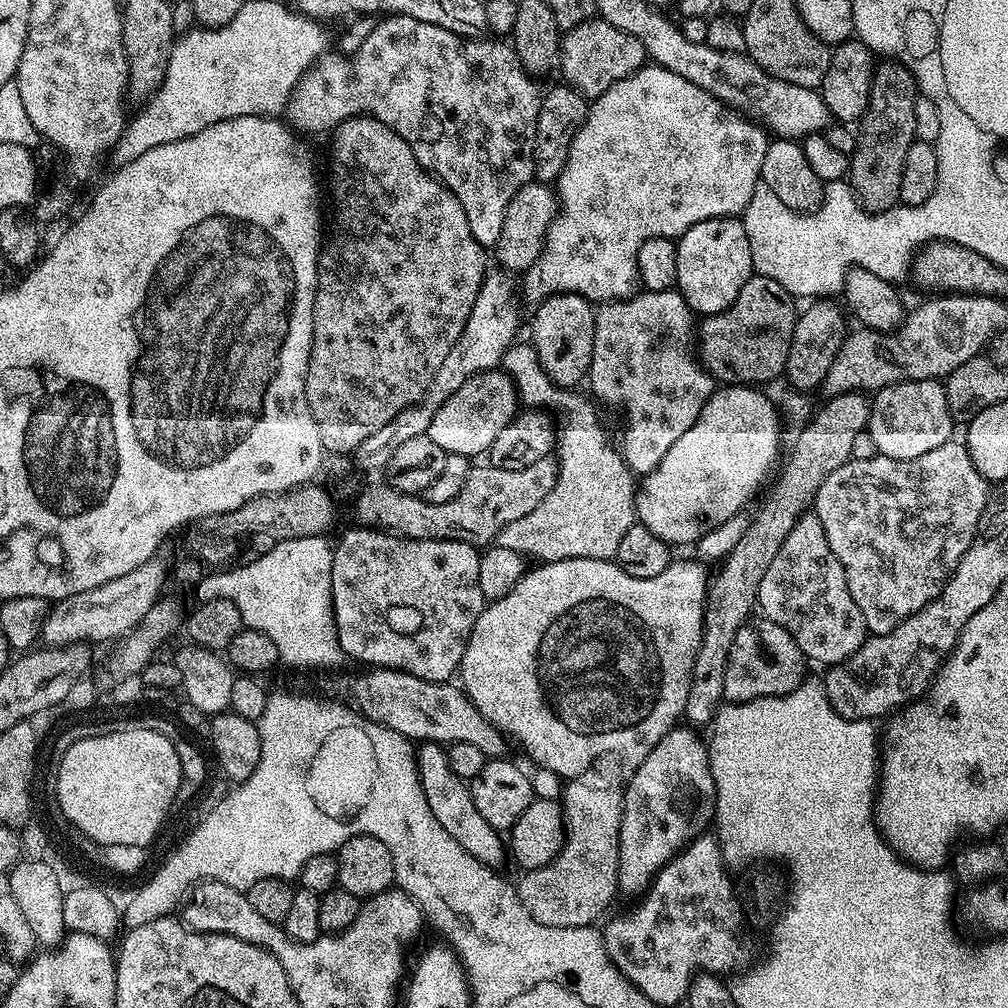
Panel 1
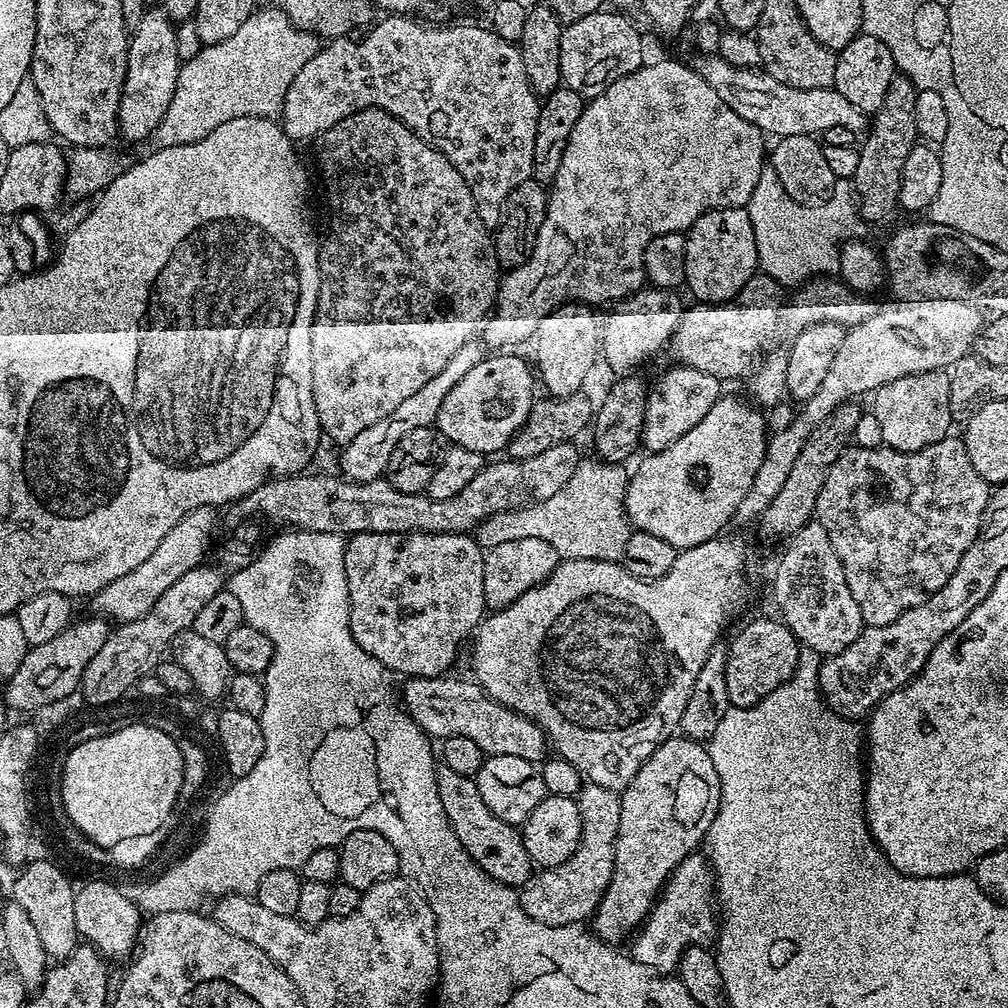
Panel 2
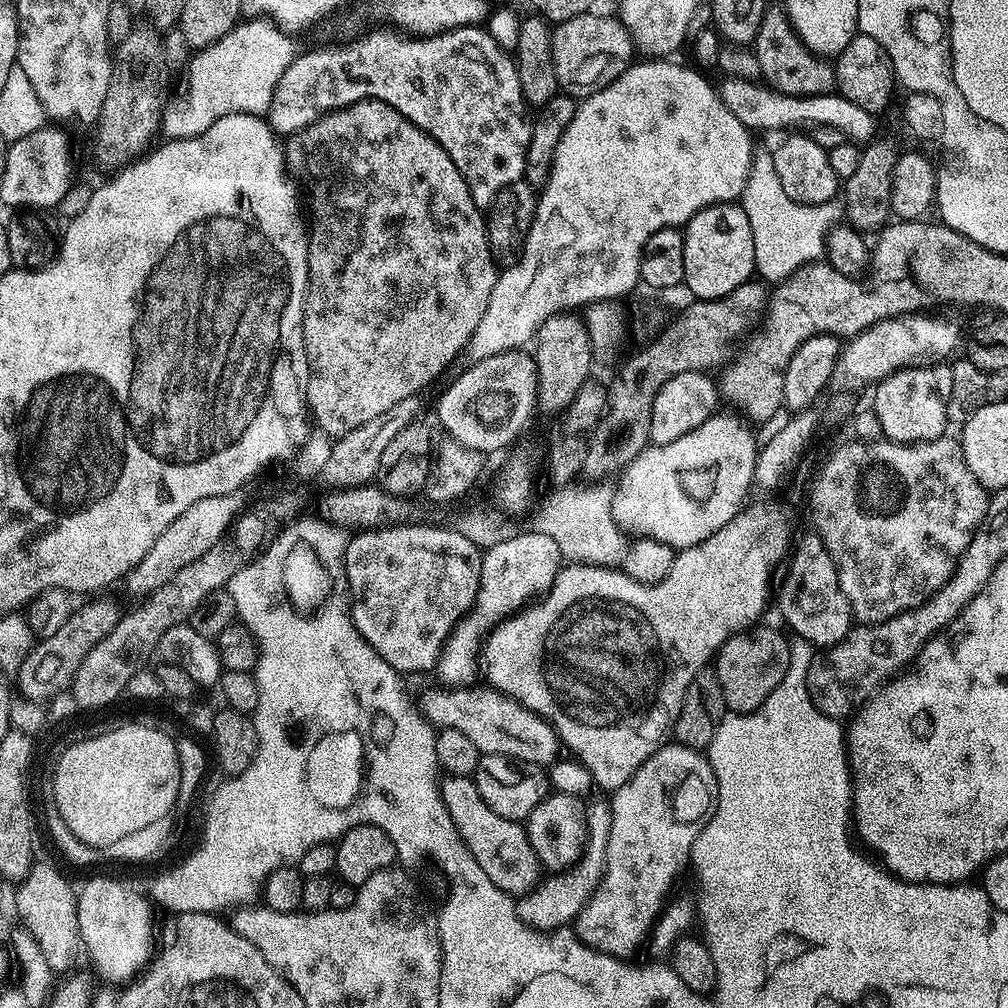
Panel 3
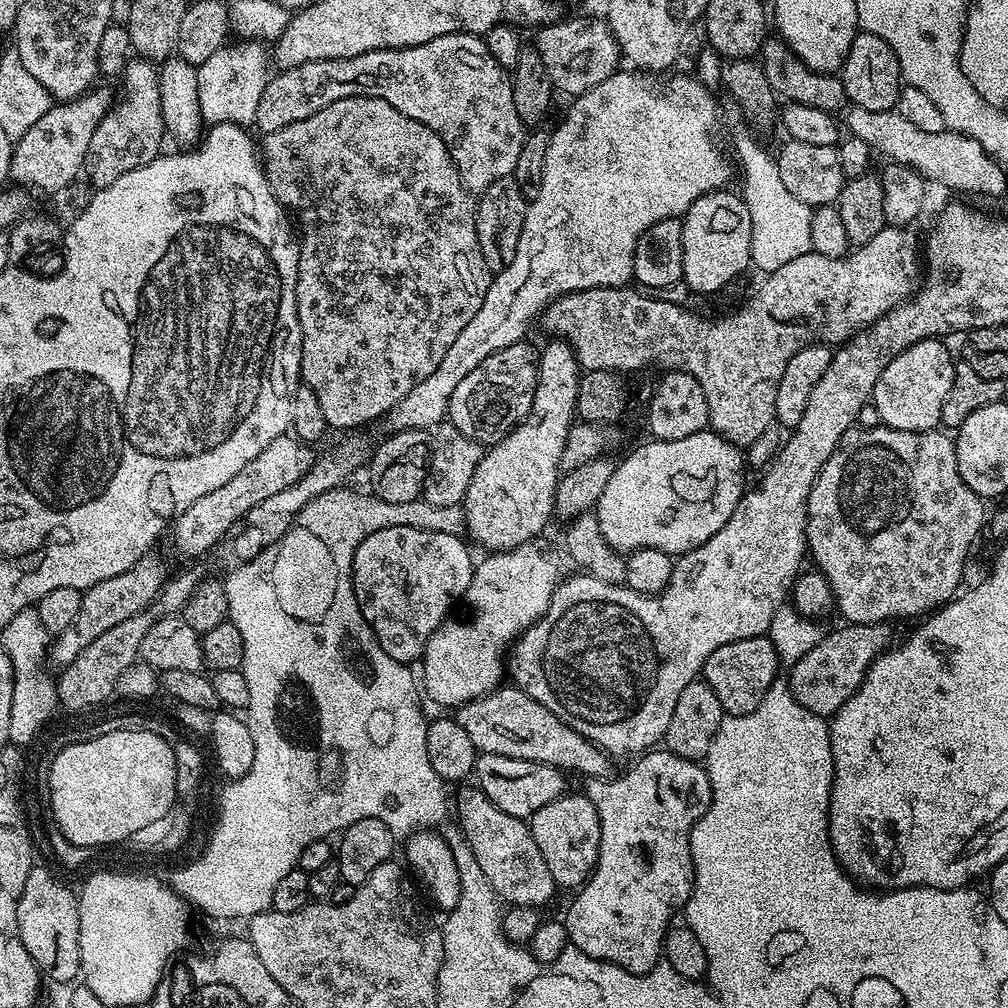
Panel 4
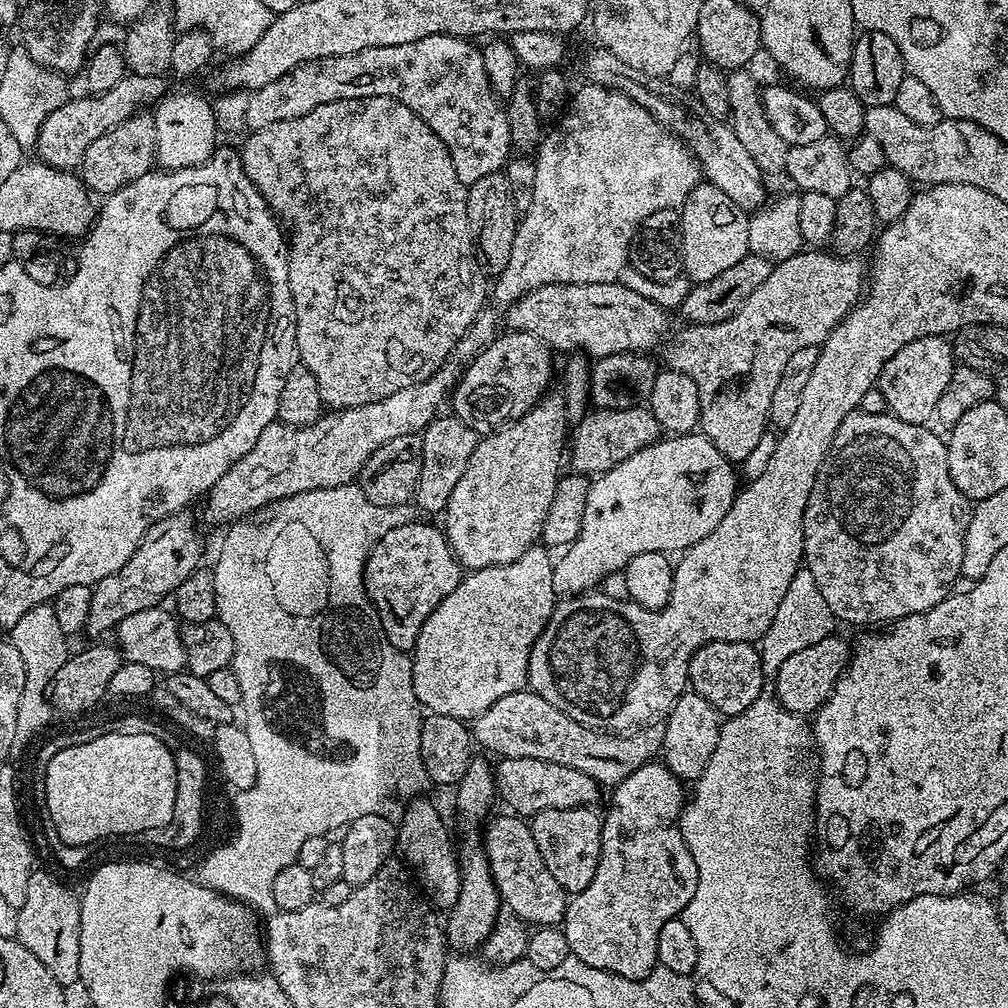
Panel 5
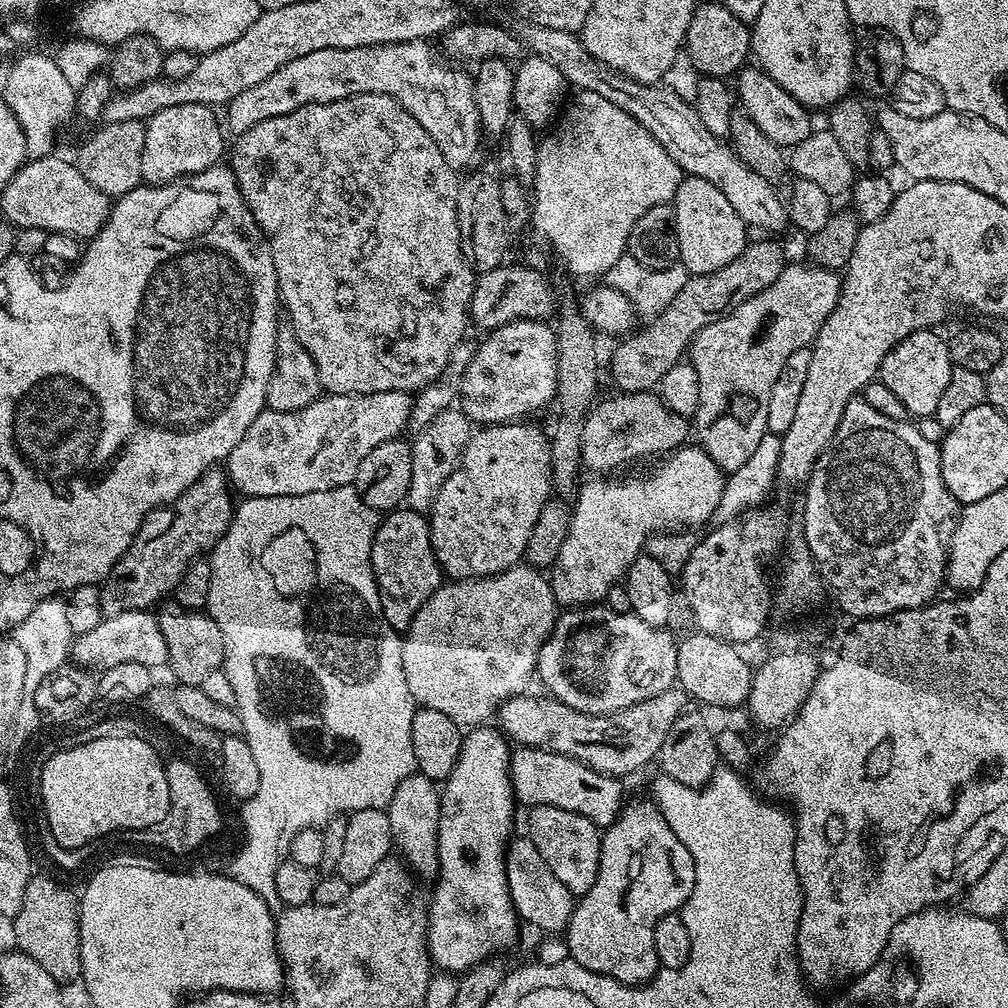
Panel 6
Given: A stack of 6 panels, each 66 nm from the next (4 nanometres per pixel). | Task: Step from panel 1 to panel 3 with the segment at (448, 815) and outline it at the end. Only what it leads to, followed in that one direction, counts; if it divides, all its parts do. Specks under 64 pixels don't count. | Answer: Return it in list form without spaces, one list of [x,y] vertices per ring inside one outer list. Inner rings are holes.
[[[445,775],[440,782],[440,793],[442,802],[446,802],[446,810],[450,810],[450,818],[454,818],[454,826],[462,842],[466,842],[470,854],[474,854],[474,862],[482,866],[498,890],[519,898],[540,883],[542,865],[538,854],[534,854],[534,846],[530,846],[527,827],[519,820],[507,820],[502,818],[502,814],[494,814],[494,810],[482,802],[482,794],[478,794],[478,786],[472,776]]]

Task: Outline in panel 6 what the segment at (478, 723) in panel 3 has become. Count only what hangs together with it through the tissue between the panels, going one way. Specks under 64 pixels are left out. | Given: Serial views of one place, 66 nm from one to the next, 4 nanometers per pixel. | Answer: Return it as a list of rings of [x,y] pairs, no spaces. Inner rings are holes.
[[[679,686],[605,716],[575,712],[561,700],[532,695],[515,696],[500,707],[498,727],[513,745],[557,752],[617,778],[646,767],[651,760],[653,763],[660,755],[664,736],[670,734],[670,726],[690,708],[690,697]]]

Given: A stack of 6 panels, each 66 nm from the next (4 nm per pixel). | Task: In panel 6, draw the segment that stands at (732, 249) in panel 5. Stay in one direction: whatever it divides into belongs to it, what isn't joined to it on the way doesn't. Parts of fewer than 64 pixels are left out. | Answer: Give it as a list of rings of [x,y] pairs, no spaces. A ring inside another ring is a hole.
[[[685,175],[680,181],[676,196],[671,200],[672,213],[676,223],[676,237],[680,251],[679,263],[693,276],[710,274],[726,262],[734,262],[749,243],[749,229],[738,218],[738,210],[730,206],[718,186],[706,182],[706,178]]]

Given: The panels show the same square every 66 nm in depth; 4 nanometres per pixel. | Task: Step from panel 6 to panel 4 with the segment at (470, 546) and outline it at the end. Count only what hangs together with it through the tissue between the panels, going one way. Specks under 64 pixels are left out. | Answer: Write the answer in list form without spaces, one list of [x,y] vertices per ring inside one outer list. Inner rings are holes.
[[[552,338],[547,342],[549,344],[545,346],[544,352],[542,348],[538,356],[536,393],[530,410],[512,431],[507,432],[501,440],[497,440],[485,451],[470,478],[468,489],[464,492],[462,507],[467,539],[473,545],[481,544],[488,548],[484,550],[489,553],[505,552],[514,546],[522,546],[522,542],[537,539],[543,533],[540,531],[547,526],[548,519],[553,519],[554,516],[556,484],[562,475],[560,459],[563,447],[566,446],[567,434],[577,419],[576,399],[582,369],[576,361],[572,347],[564,340]]]

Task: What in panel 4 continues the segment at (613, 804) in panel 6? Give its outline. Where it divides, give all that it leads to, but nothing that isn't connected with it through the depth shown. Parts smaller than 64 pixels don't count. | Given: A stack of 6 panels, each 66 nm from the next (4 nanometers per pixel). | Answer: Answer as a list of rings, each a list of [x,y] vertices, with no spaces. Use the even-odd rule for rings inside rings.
[[[489,752],[477,755],[474,769],[475,783],[486,794],[486,798],[490,798],[498,810],[506,810],[506,814],[521,818],[532,817],[538,810],[542,810],[542,806],[546,806],[546,802],[554,802],[559,796],[565,795],[564,779],[565,773],[549,764],[506,758]]]

